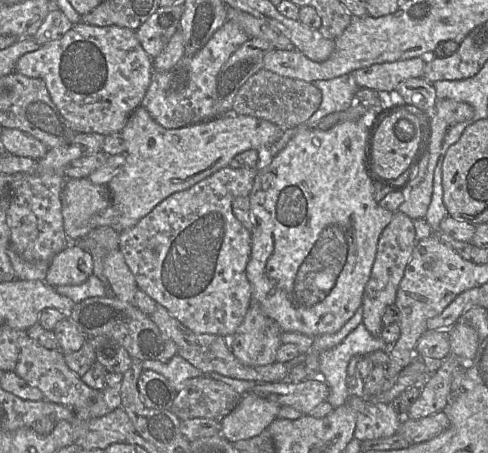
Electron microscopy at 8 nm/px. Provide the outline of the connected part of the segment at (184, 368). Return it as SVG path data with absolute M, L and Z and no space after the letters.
M178 354L168 362L145 360L142 362L142 368L163 375L177 392L182 390L187 380L200 377L203 373Z

